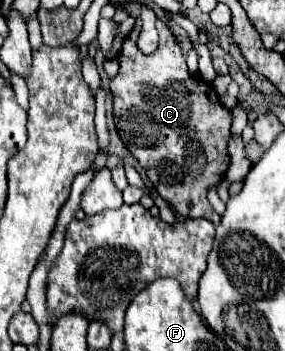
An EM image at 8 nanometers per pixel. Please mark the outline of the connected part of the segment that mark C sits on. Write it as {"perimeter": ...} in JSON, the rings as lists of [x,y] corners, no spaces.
{"perimeter":[[[136,20],[132,32],[124,38],[122,50],[118,52],[118,64],[120,70],[116,78],[110,82],[110,92],[114,96],[114,122],[116,130],[124,142],[124,146],[132,152],[132,156],[140,162],[140,166],[146,170],[150,182],[154,184],[154,190],[184,218],[208,218],[214,224],[220,222],[220,216],[210,206],[206,194],[212,186],[216,186],[230,164],[228,156],[228,138],[230,138],[230,126],[232,126],[232,112],[226,110],[214,86],[206,80],[194,78],[188,72],[186,60],[170,32],[170,28],[158,20],[158,48],[150,56],[142,54],[136,46],[140,34],[140,20]]]}

